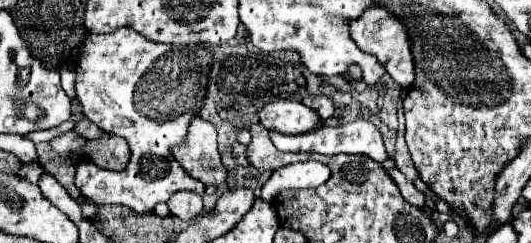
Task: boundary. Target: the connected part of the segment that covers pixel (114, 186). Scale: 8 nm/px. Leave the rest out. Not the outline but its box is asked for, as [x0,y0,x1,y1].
[75,30,211,220]

